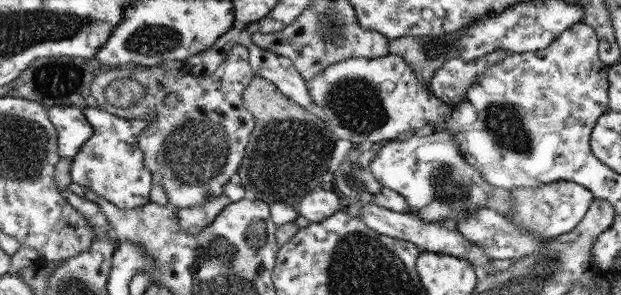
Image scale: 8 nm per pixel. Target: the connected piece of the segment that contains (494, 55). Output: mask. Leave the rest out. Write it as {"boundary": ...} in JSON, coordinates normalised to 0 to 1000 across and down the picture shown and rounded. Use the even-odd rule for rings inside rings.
{"boundary":[[[799,169],[758,207],[760,214],[747,214],[741,197],[723,200],[699,247],[688,288],[717,353],[738,349],[749,336],[755,295],[781,234],[810,207],[816,190],[815,173]]]}

